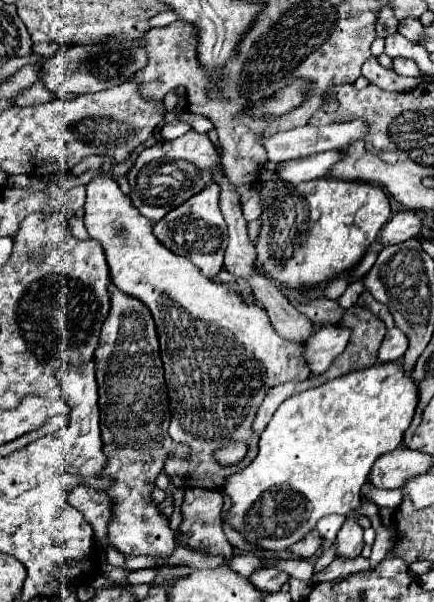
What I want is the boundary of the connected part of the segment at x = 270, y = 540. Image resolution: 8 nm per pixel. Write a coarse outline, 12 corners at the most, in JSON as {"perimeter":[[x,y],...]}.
{"perimeter":[[401,361],[285,399],[225,479],[223,521],[275,555],[359,505],[411,425]]}

